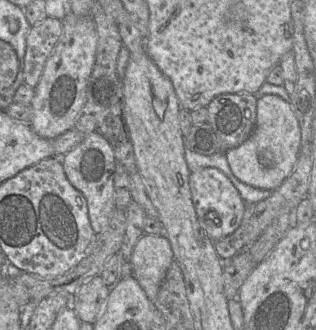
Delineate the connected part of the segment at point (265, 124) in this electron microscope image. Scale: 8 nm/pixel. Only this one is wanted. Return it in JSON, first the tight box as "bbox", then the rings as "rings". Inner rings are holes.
{"bbox":[224,95,300,191],"rings":[[[261,95],[258,96],[256,123],[251,135],[224,155],[231,171],[241,182],[274,191],[292,172],[300,144],[300,126],[291,104],[276,95]]]}

